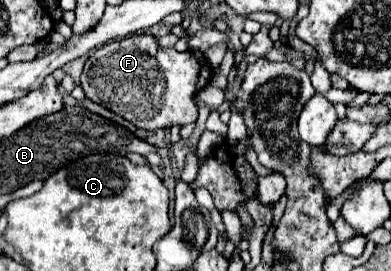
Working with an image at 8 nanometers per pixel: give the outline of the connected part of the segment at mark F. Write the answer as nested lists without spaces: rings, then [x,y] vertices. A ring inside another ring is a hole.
[[[134,33],[96,49],[84,65],[80,87],[90,101],[104,105],[138,129],[154,131],[196,123],[194,97],[208,85],[210,77],[212,67],[200,51],[178,53],[176,49],[162,49],[152,35]]]

